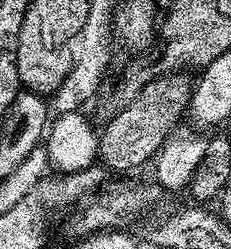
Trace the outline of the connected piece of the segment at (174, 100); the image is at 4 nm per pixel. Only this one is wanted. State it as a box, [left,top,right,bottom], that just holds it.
[99,72,192,172]

